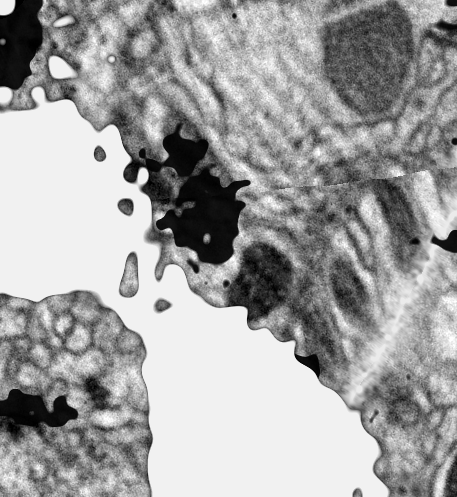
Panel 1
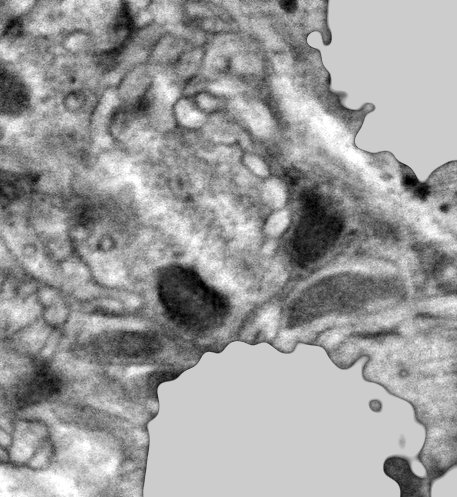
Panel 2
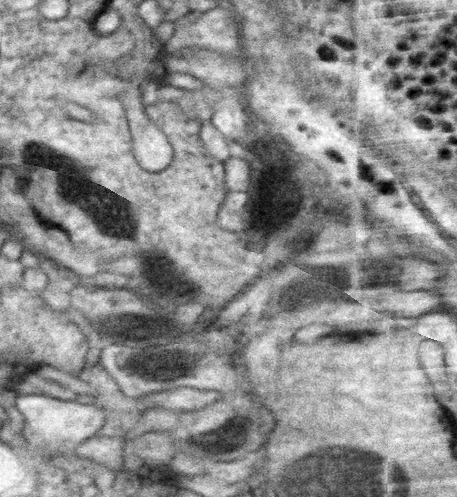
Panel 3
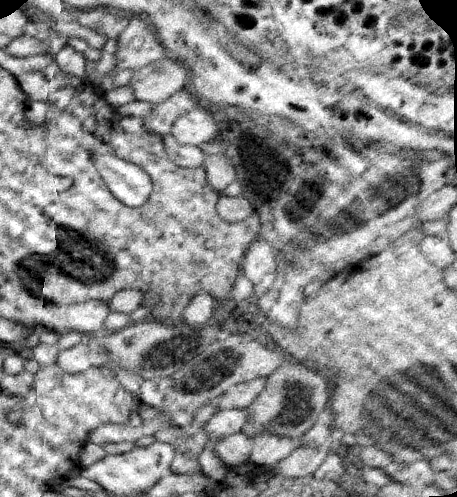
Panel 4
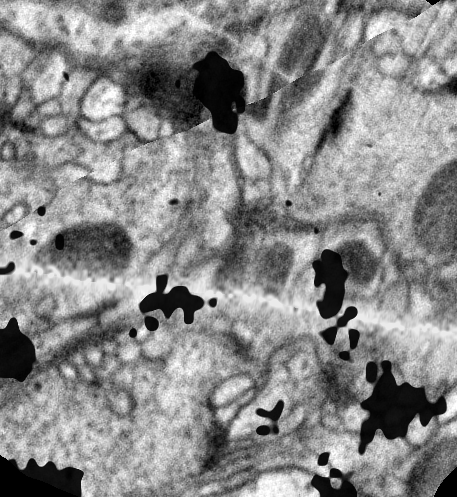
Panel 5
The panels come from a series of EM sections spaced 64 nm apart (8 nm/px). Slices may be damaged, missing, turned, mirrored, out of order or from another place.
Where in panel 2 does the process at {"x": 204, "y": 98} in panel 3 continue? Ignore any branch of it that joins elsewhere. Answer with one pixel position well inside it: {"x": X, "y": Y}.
{"x": 221, "y": 128}

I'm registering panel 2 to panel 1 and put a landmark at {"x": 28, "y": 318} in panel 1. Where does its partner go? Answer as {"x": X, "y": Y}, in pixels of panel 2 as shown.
{"x": 218, "y": 70}

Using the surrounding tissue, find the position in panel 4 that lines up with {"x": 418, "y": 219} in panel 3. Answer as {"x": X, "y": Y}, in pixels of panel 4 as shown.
{"x": 400, "y": 129}

